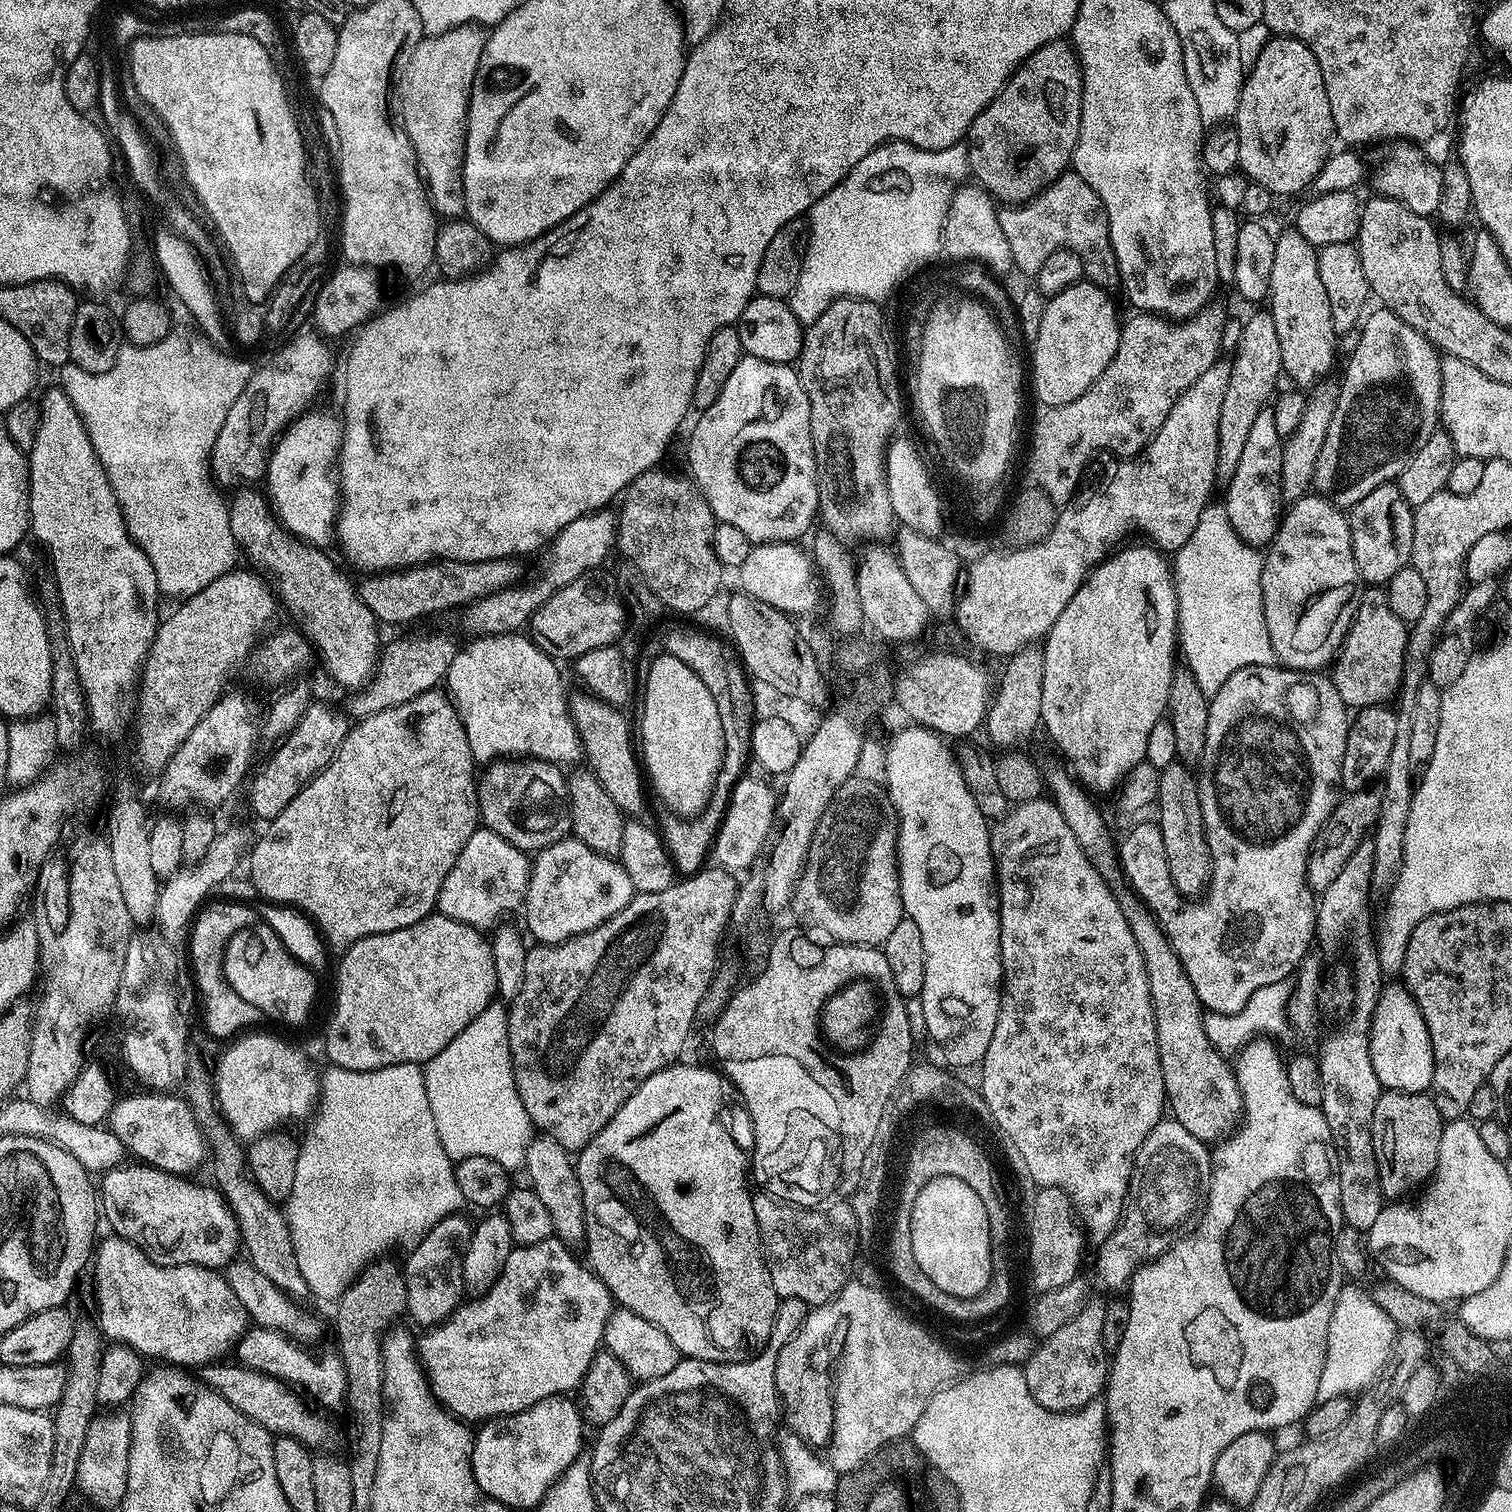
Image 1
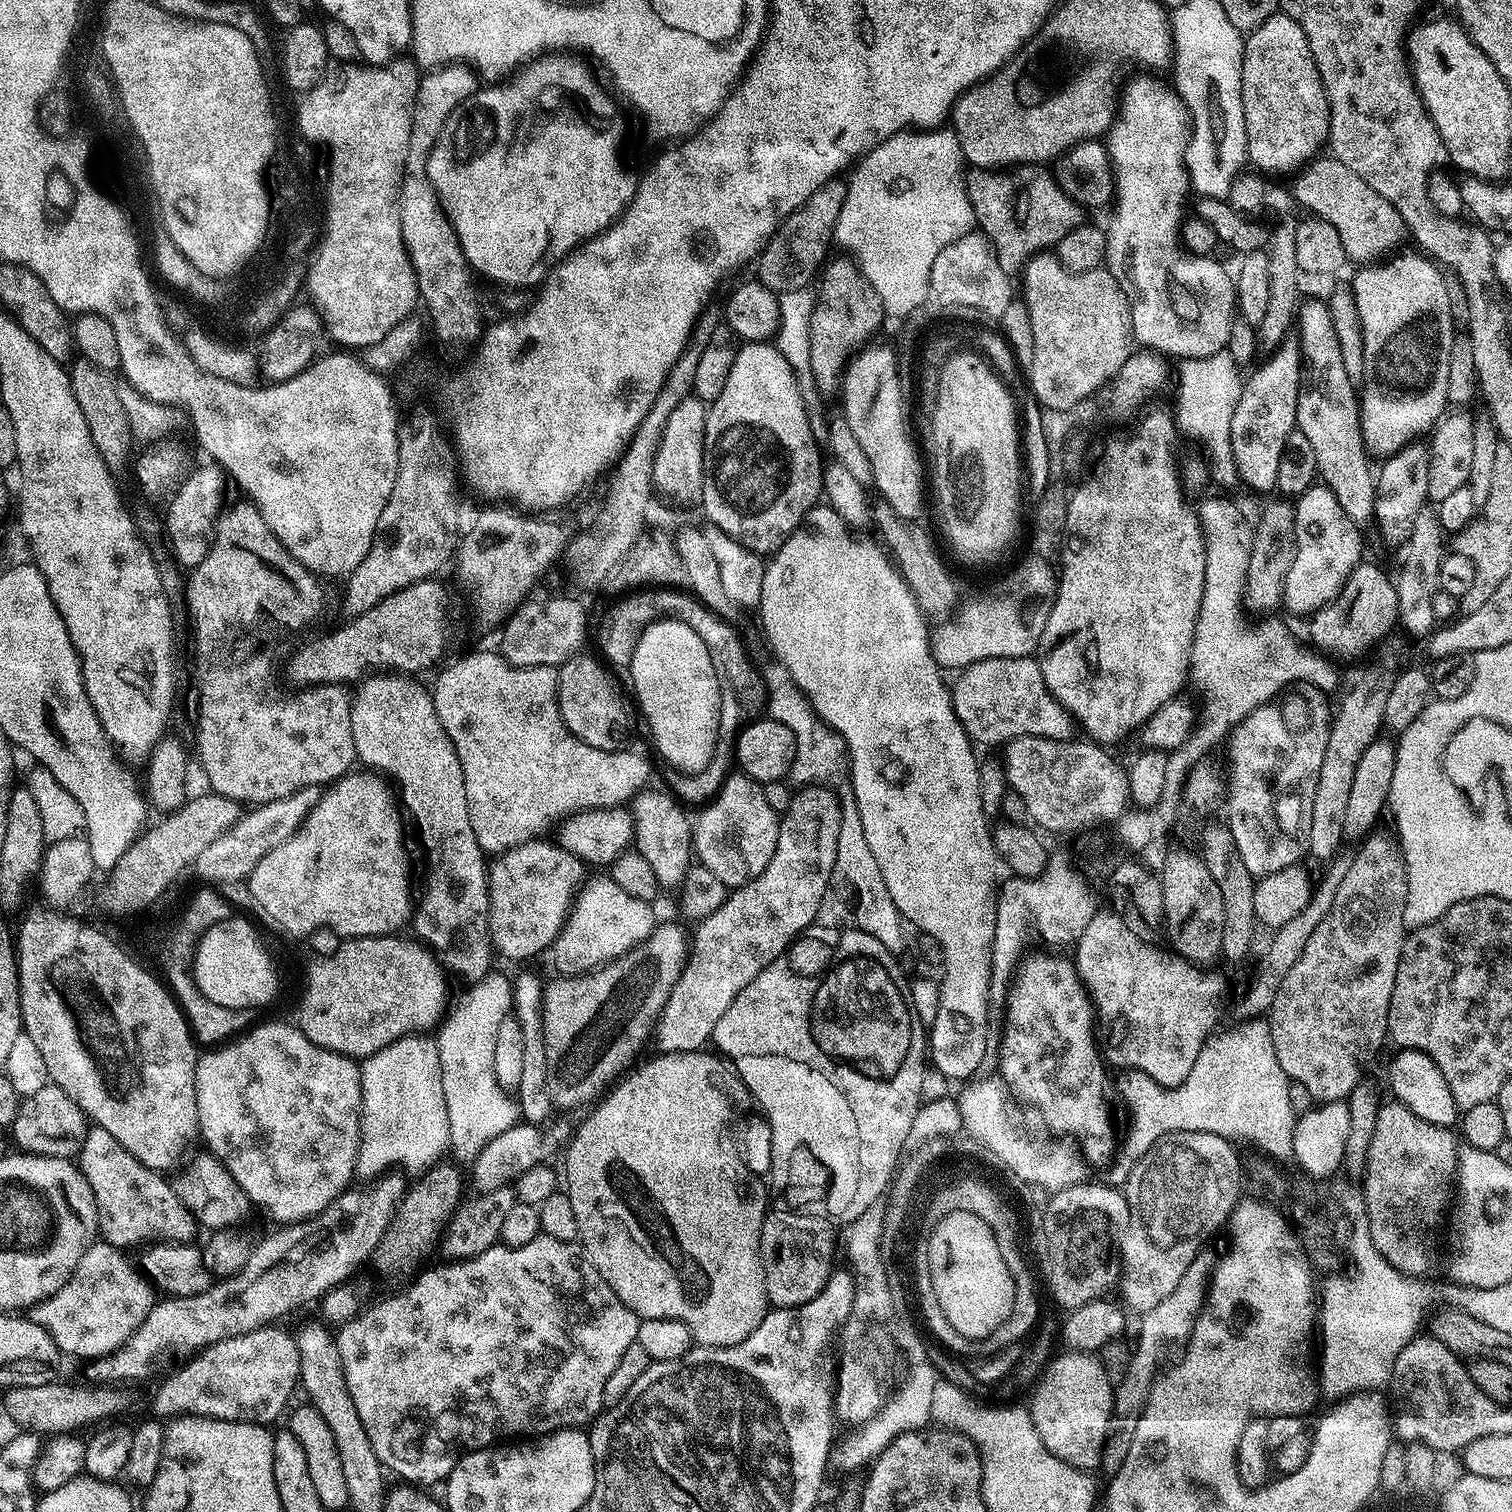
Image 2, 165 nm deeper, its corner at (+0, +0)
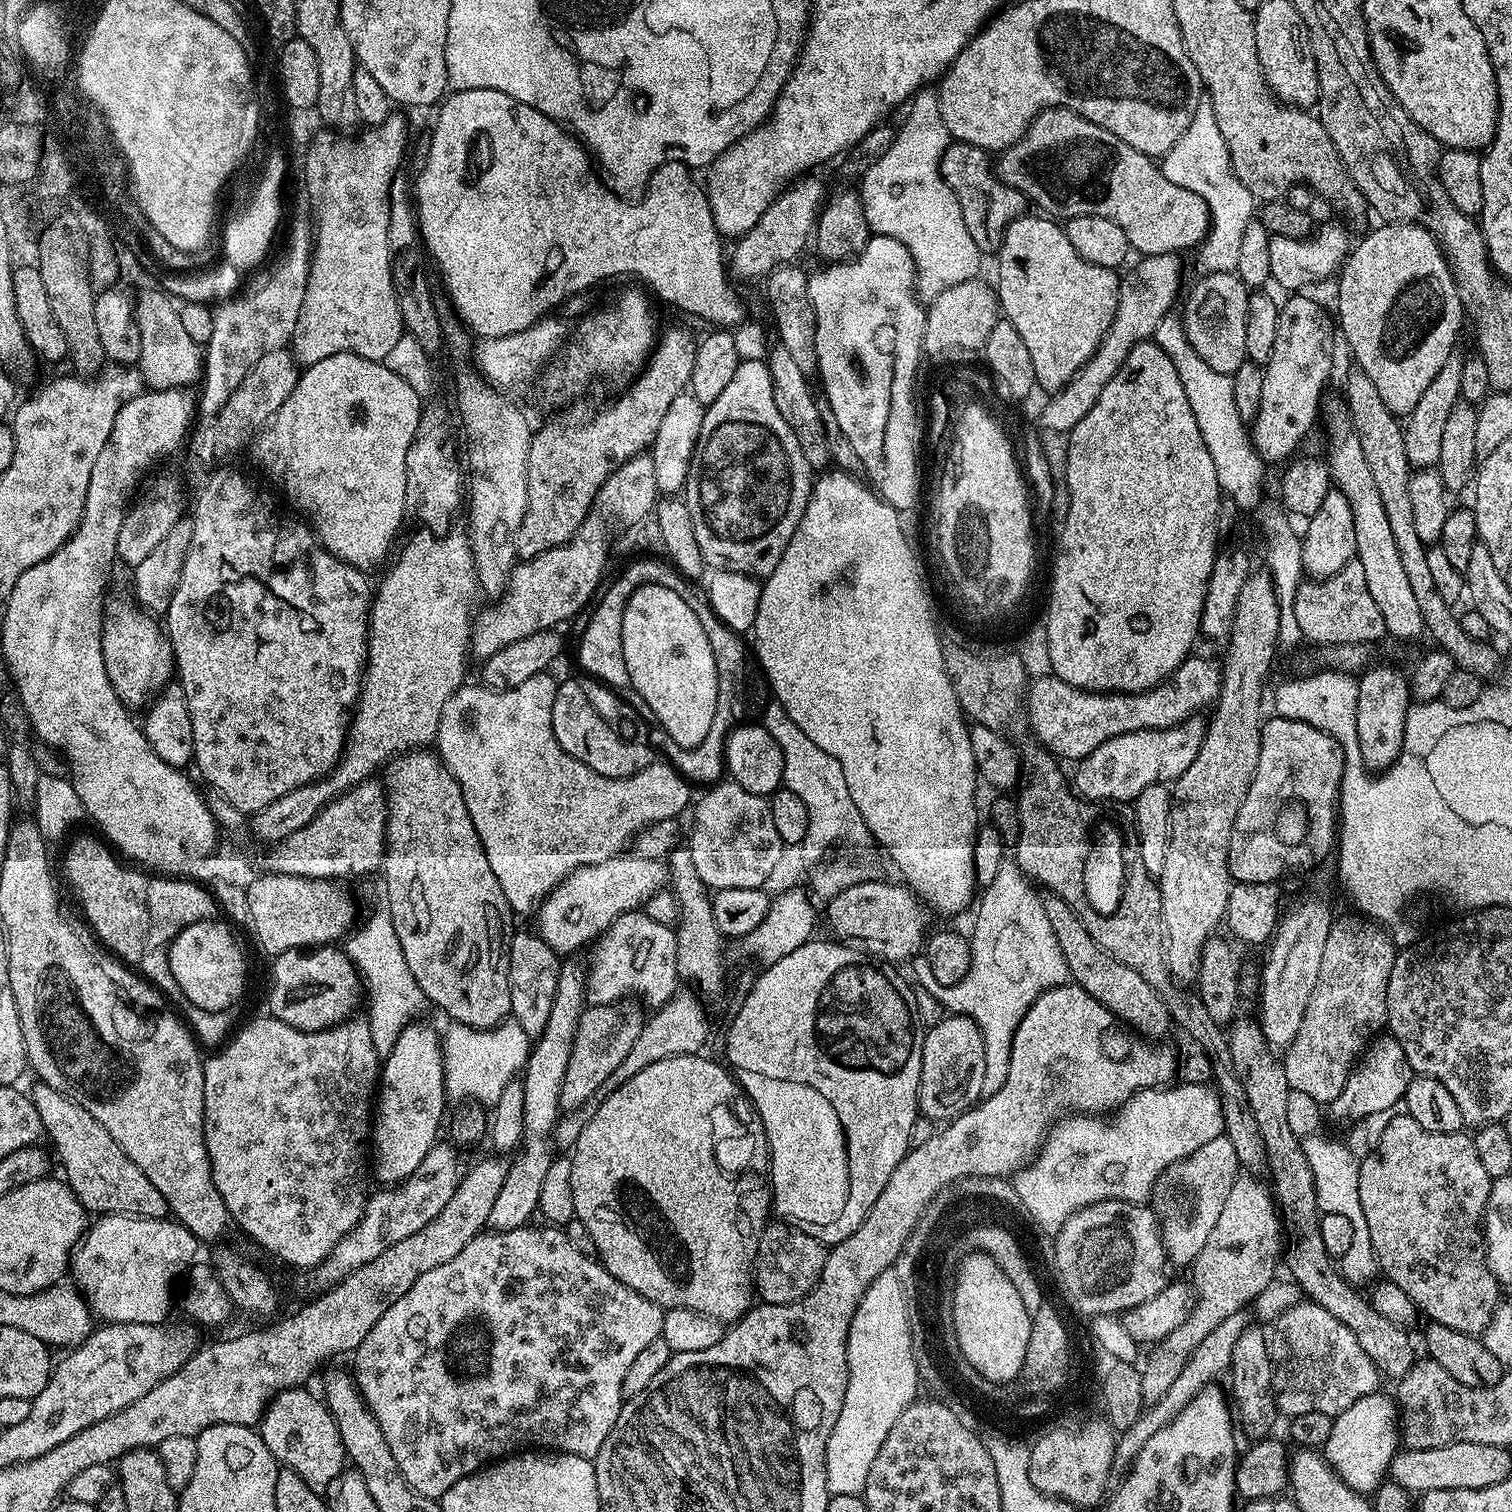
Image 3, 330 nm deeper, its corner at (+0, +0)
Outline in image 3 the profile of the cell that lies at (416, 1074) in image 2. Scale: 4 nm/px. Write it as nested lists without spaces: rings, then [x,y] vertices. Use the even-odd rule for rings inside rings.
[[[382,876],[376,878],[374,896],[373,915],[363,924],[362,929],[351,938],[349,944],[346,945],[346,951],[364,979],[366,998],[367,1001],[368,998],[370,1000],[370,1012],[368,1016],[366,1015],[366,1023],[370,1030],[372,1049],[376,1051],[377,1056],[384,1058],[394,1050],[394,1042],[401,1036],[402,1030],[419,1019],[419,1015],[425,1009],[428,1010],[430,1005],[425,992],[418,986],[414,974],[410,971],[410,966],[406,963],[406,956],[402,953],[401,942],[398,941],[398,934],[394,931],[393,918],[390,916],[387,885]]]

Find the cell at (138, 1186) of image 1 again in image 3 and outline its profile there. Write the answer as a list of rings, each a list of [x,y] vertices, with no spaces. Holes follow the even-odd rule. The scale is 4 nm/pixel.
[[[36,1082],[36,1085],[30,1089],[30,1095],[40,1115],[41,1129],[46,1136],[52,1139],[52,1144],[56,1147],[55,1159],[57,1161],[60,1159],[60,1164],[64,1167],[63,1179],[80,1199],[80,1205],[85,1210],[89,1213],[96,1212],[95,1214],[111,1214],[113,1216],[145,1216],[151,1220],[163,1220],[169,1215],[166,1198],[162,1198],[162,1194],[158,1194],[158,1190],[150,1182],[146,1173],[138,1170],[138,1166],[134,1166],[134,1162],[130,1162],[130,1158],[126,1158],[122,1146],[118,1146],[118,1142],[114,1142],[114,1138],[110,1138],[110,1134],[106,1134],[102,1122],[98,1122],[89,1112],[82,1110],[82,1106],[78,1106],[68,1096],[54,1090],[49,1084]]]

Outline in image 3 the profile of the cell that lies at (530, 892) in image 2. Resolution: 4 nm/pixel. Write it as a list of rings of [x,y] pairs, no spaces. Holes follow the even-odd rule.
[[[624,855],[575,868],[544,897],[535,913],[540,927],[538,934],[557,954],[572,952],[583,944],[591,945],[622,914],[637,911],[650,894],[661,891],[669,883],[668,867],[663,861]]]

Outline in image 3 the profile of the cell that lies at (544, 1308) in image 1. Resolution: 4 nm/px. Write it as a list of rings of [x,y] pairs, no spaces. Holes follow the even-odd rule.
[[[544,1226],[548,1228],[532,1227],[515,1228],[509,1232],[485,1231],[483,1234],[474,1237],[470,1242],[466,1242],[466,1246],[462,1246],[462,1250],[457,1256],[450,1258],[450,1262],[442,1262],[442,1266],[434,1266],[434,1270],[426,1270],[426,1274],[422,1274],[418,1278],[418,1282],[414,1282],[414,1286],[410,1286],[410,1290],[406,1290],[406,1294],[402,1294],[402,1298],[398,1298],[398,1302],[394,1302],[394,1306],[390,1306],[390,1310],[386,1310],[386,1314],[382,1314],[382,1318],[378,1318],[378,1322],[374,1322],[374,1326],[366,1334],[366,1338],[362,1338],[362,1342],[356,1347],[355,1353],[351,1357],[351,1360],[353,1360],[350,1372],[354,1377],[354,1383],[360,1389],[360,1395],[364,1397],[364,1401],[368,1403],[368,1408],[374,1414],[378,1426],[382,1426],[382,1434],[386,1434],[386,1446],[390,1446],[390,1454],[394,1454],[394,1462],[398,1462],[398,1470],[402,1470],[402,1478],[406,1478],[406,1482],[415,1492],[431,1500],[439,1501],[440,1496],[446,1494],[446,1490],[450,1490],[450,1486],[454,1486],[454,1482],[458,1482],[471,1472],[477,1472],[479,1468],[485,1467],[489,1462],[495,1462],[505,1456],[513,1455],[517,1450],[531,1448],[555,1450],[595,1458],[598,1450],[602,1450],[602,1442],[606,1442],[610,1430],[614,1430],[614,1422],[618,1422],[620,1406],[626,1399],[622,1394],[622,1378],[626,1378],[626,1370],[630,1370],[630,1362],[634,1362],[635,1356],[645,1346],[650,1346],[650,1342],[661,1339],[660,1331],[662,1330],[665,1309],[653,1300],[646,1299],[642,1294],[632,1292],[622,1282],[618,1282],[618,1278],[614,1278],[614,1274],[605,1270],[599,1259],[582,1254],[582,1250],[578,1250],[578,1246],[574,1246],[574,1242],[570,1242],[567,1231],[556,1226]]]

